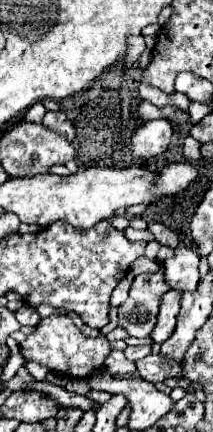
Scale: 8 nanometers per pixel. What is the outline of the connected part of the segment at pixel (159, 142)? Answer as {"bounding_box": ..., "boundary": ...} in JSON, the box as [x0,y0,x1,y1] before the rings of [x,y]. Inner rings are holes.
{"bounding_box":[132,118,174,158],"boundary":[[[166,118],[146,122],[132,138],[132,154],[136,158],[152,158],[168,150],[168,142],[174,134],[172,124]]]}

